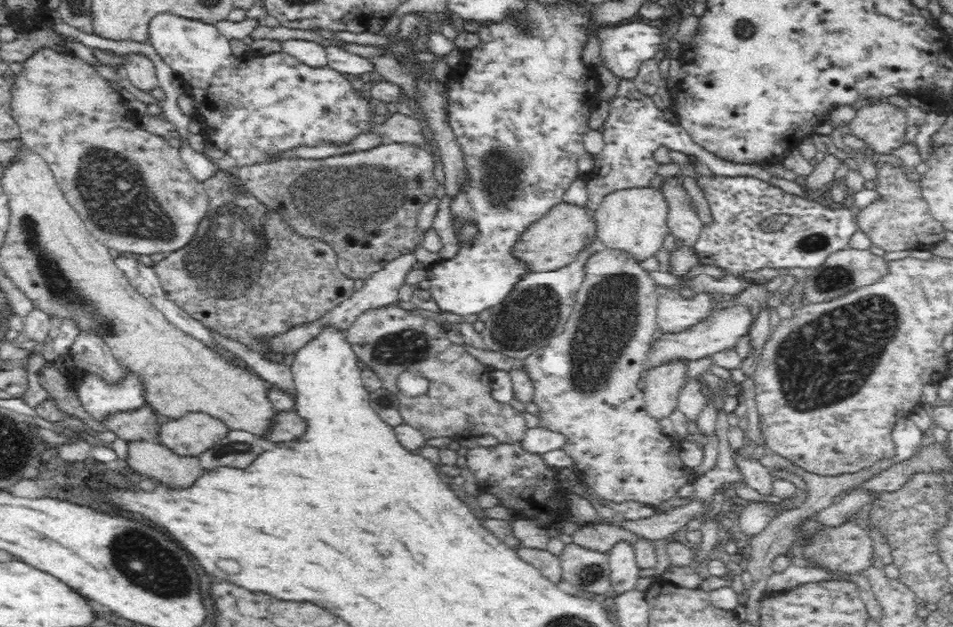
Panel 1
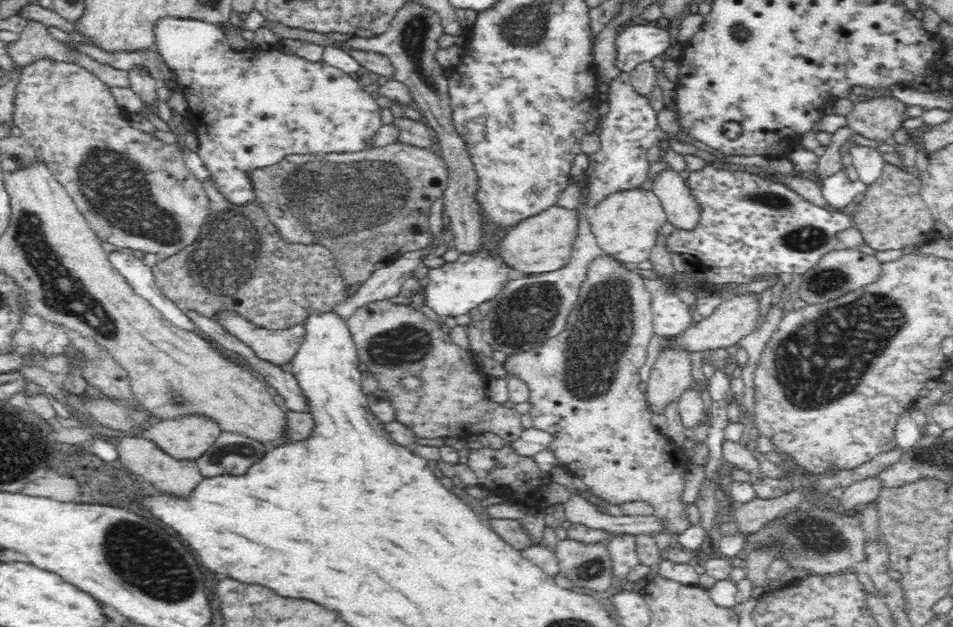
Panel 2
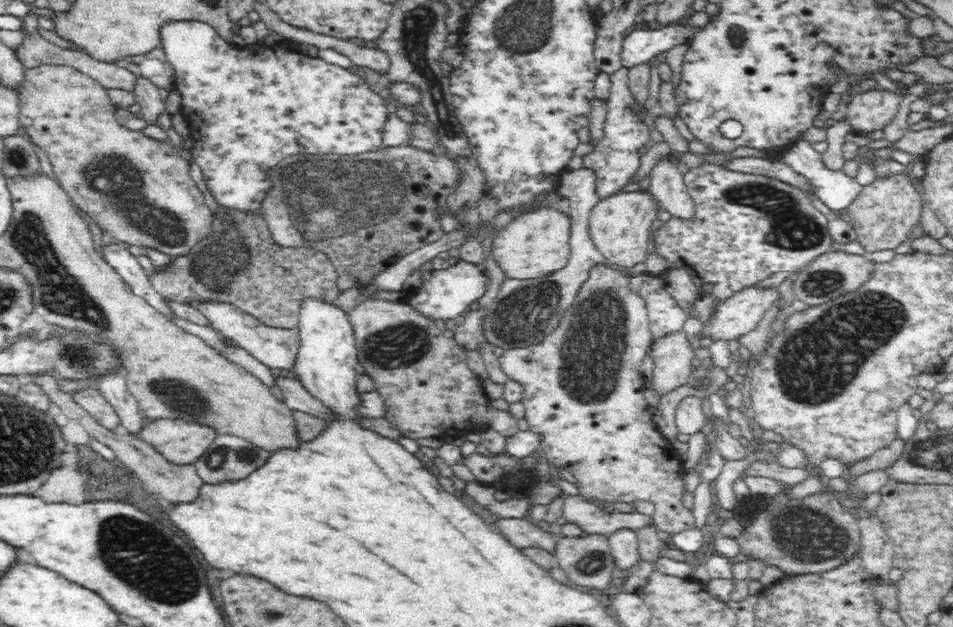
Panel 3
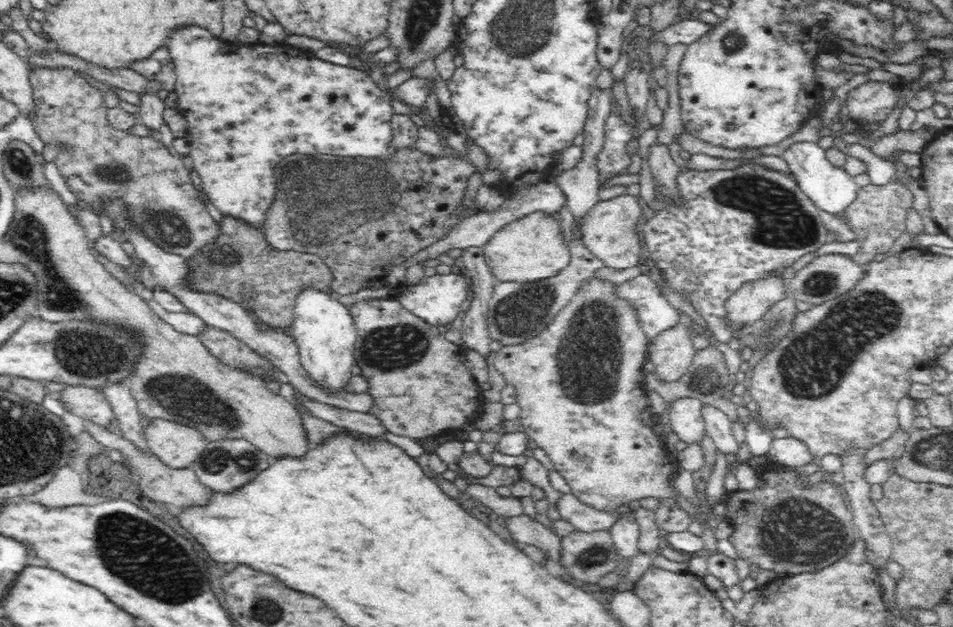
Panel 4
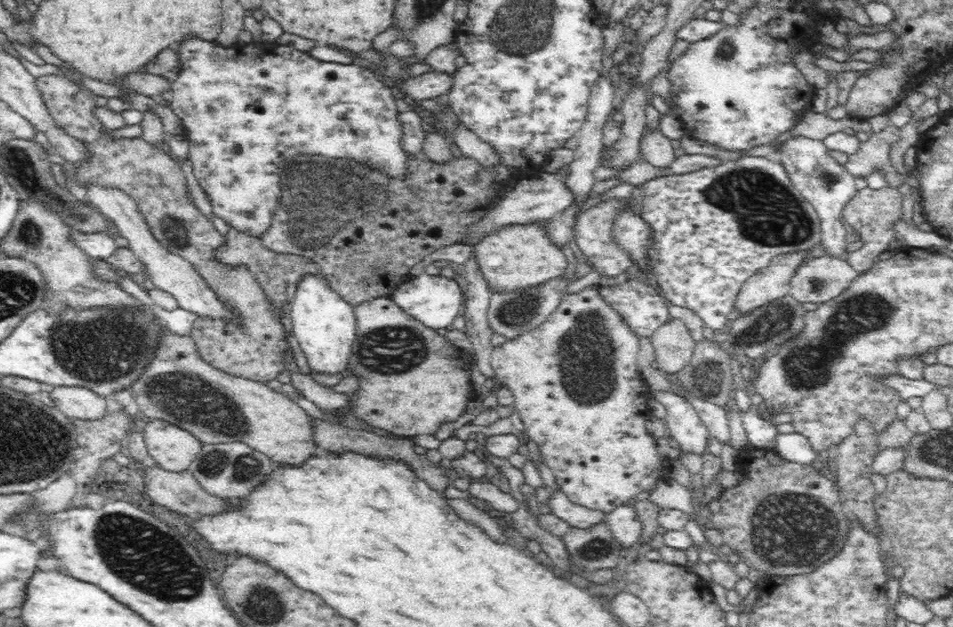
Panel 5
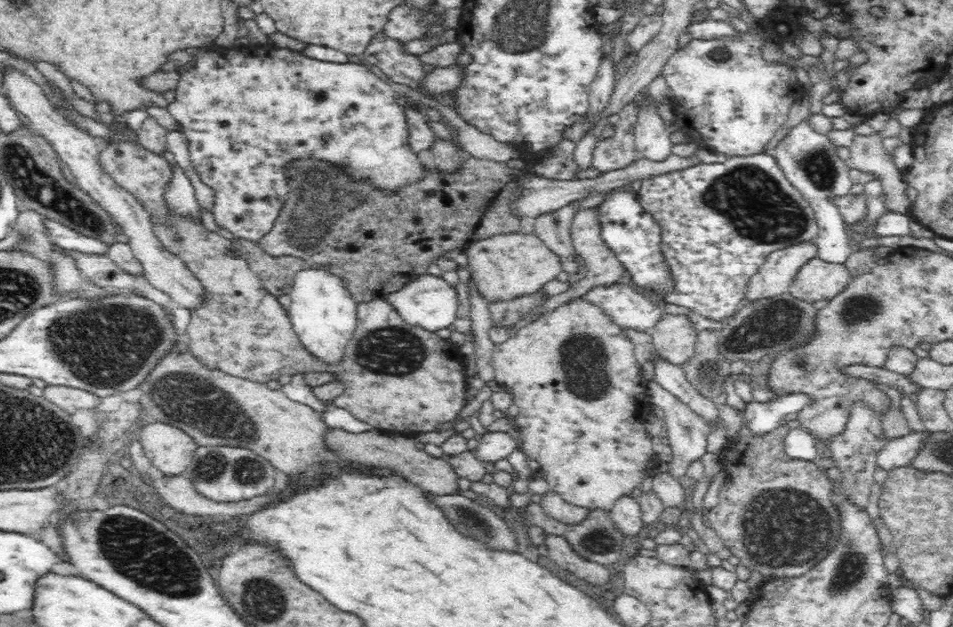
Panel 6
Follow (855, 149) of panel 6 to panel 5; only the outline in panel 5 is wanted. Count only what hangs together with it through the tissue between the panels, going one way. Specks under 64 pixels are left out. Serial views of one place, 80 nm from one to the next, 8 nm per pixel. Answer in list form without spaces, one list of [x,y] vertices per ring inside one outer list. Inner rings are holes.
[[[884,130],[860,142],[858,150],[845,158],[845,169],[854,176],[867,177],[876,167],[884,169],[886,184],[900,187],[905,177],[891,165],[890,148],[900,142],[898,130]]]

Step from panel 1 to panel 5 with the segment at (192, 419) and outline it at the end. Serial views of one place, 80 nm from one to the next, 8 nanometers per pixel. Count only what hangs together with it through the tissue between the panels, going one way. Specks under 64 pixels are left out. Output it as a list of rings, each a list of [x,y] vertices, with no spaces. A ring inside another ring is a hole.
[[[160,419],[141,424],[152,461],[166,471],[187,470],[202,450],[202,441],[189,430]]]

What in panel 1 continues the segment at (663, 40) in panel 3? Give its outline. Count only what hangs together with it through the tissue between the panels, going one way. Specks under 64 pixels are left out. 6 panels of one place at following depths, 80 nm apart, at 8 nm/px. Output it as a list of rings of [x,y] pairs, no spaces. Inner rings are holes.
[[[593,20],[586,22],[583,31],[587,38],[598,38],[600,42],[600,62],[608,72],[611,72],[619,80],[634,80],[640,72],[646,60],[654,58],[664,46],[662,43],[662,31],[654,26],[648,26],[642,22],[621,22],[616,25],[594,26]]]

